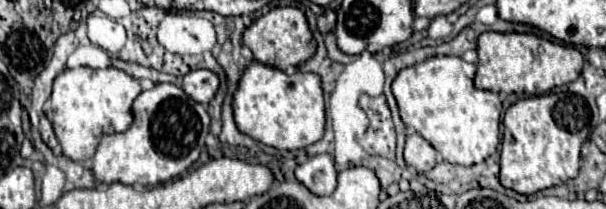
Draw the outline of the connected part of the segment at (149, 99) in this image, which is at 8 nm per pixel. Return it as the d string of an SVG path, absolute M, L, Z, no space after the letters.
M157 83L151 91L141 91L133 103L135 121L125 133L105 135L93 155L91 173L99 183L121 181L125 185L153 187L185 173L205 147L209 133L207 107L189 99L185 91L171 83Z

